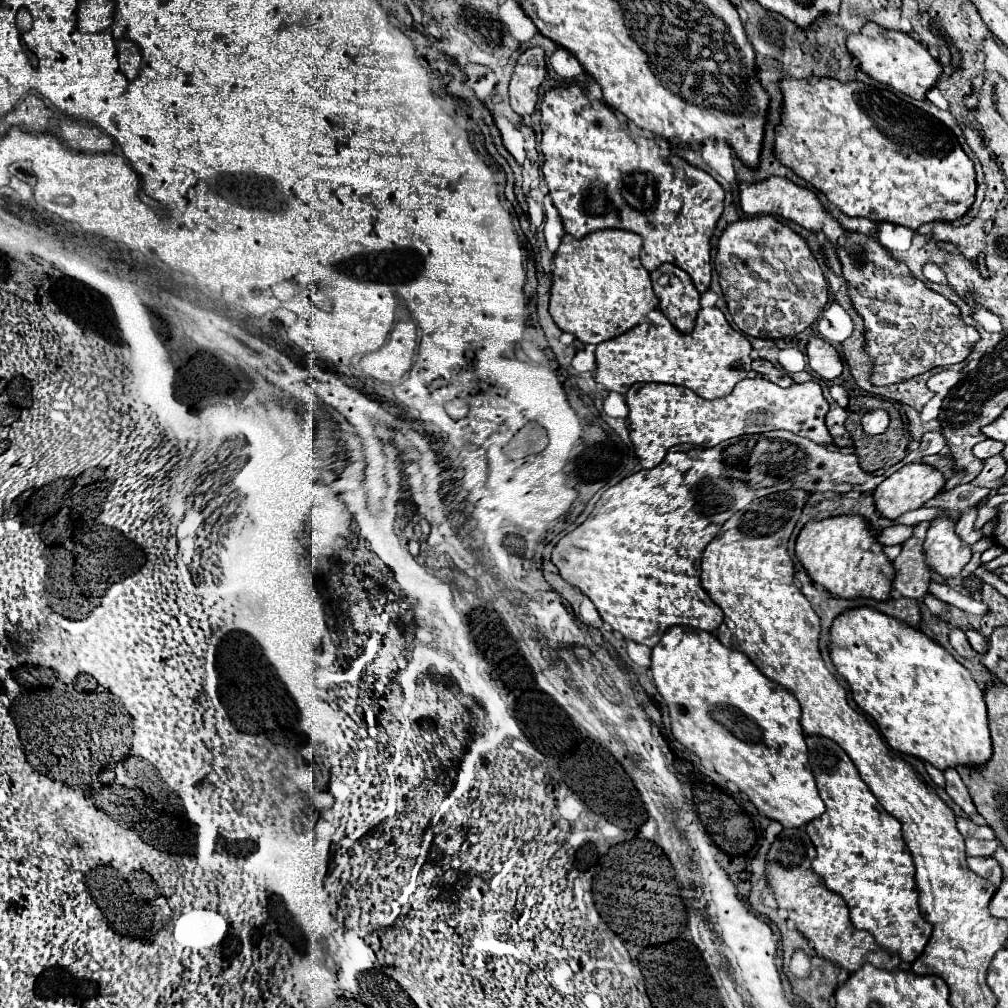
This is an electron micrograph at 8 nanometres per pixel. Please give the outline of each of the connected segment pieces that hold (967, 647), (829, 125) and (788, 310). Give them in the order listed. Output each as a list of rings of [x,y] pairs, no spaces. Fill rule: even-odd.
[[[953,630],[953,632],[949,634],[949,642],[951,642],[951,646],[953,646],[963,658],[973,658],[973,656],[975,656],[975,650],[973,650],[971,644],[967,642],[967,636],[965,636],[963,630]]]
[[[785,78],[779,82],[779,88],[785,104],[781,124],[775,128],[775,158],[821,190],[843,214],[917,230],[921,224],[933,220],[957,220],[973,204],[977,188],[973,162],[953,138],[951,130],[931,114],[911,104],[903,106],[895,94],[887,94],[891,90],[867,86],[865,82],[839,82],[835,78]],[[895,124],[901,124],[905,132],[901,136],[887,136]]]
[[[771,214],[727,224],[717,242],[715,270],[733,322],[755,338],[787,338],[819,320],[829,300],[827,280],[807,240]]]

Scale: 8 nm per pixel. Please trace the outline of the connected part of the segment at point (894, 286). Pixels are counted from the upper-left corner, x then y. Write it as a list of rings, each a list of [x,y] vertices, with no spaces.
[[[853,232],[849,240],[845,248],[837,246],[837,254],[843,264],[843,276],[851,284],[851,302],[865,318],[867,352],[875,364],[871,382],[875,386],[895,384],[935,366],[963,362],[979,334],[973,326],[963,324],[959,308],[915,280],[909,268],[893,262],[889,252],[873,238]]]

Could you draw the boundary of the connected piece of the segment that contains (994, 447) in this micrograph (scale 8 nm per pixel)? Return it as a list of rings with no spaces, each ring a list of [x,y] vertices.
[[[991,438],[979,442],[979,444],[973,448],[973,454],[975,454],[977,458],[981,458],[981,460],[991,458],[991,456],[997,456],[997,454],[1001,454],[1001,452],[1003,452],[1003,444],[997,442],[997,440],[991,440]]]

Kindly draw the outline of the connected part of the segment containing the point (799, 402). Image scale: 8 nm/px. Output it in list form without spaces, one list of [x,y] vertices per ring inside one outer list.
[[[761,376],[745,378],[729,396],[717,400],[705,400],[683,386],[633,384],[625,394],[625,400],[629,406],[629,436],[643,468],[659,466],[669,448],[677,444],[689,442],[697,446],[717,446],[735,436],[772,430],[789,430],[817,444],[831,444],[831,436],[825,426],[829,404],[821,394],[819,382],[813,380],[781,388]]]

